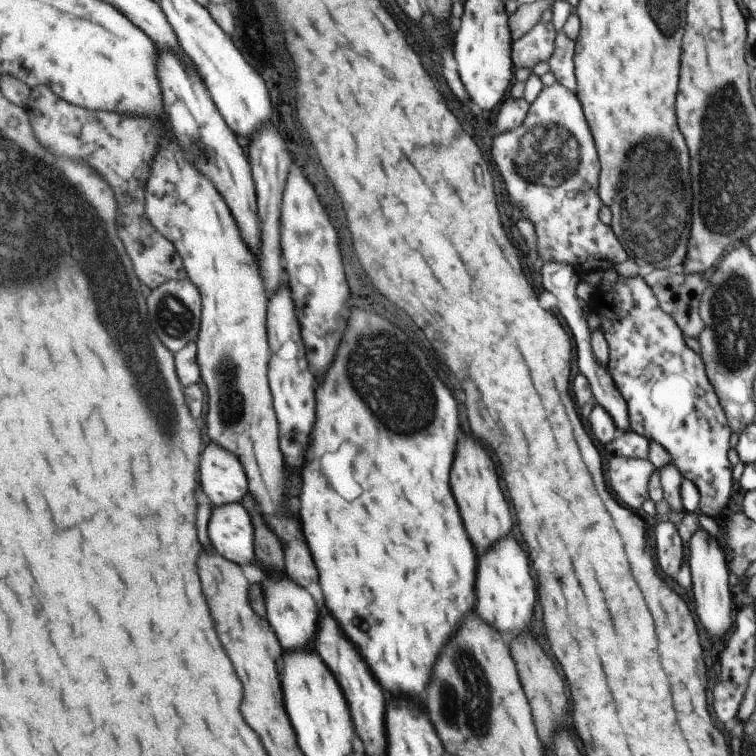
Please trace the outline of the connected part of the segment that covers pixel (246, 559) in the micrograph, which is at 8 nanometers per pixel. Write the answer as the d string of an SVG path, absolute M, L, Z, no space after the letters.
M235 502L235 504L227 504L227 506L213 506L211 508L211 520L209 520L209 536L215 544L215 548L219 550L219 554L223 554L227 560L239 562L241 566L247 564L255 564L257 562L257 530L255 530L255 520L251 518L251 512L247 510L247 506Z

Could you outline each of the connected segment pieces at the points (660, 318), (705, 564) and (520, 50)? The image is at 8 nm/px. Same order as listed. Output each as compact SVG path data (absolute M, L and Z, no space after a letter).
M641 276L633 278L617 278L607 292L601 292L597 286L593 290L591 310L599 316L599 330L607 342L607 374L615 382L615 390L623 398L627 406L627 420L629 430L643 436L645 440L657 442L667 456L671 458L673 466L679 468L679 476L695 484L699 492L699 512L711 520L723 512L731 494L731 466L727 462L729 450L729 428L727 416L707 380L707 370L699 358L699 354L691 352L683 342L683 332L675 326L675 320L663 312L655 292Z
M697 528L689 540L687 546L689 558L687 558L687 566L691 570L691 586L695 588L695 612L699 614L699 622L703 624L703 628L713 634L713 636L723 636L727 632L727 628L731 626L733 630L733 622L731 622L731 598L729 598L729 586L727 586L727 564L725 564L725 556L719 548L719 544L715 542L715 538L711 538L703 528Z
M537 22L519 40L511 44L511 58L517 68L531 68L539 62L547 62L555 52L557 32L551 24Z

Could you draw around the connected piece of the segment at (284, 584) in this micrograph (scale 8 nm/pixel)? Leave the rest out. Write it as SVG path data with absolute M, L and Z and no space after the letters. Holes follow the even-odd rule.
M265 574L261 580L265 596L267 596L267 610L269 610L269 620L275 632L279 634L279 640L283 642L285 650L297 650L305 648L313 638L315 632L319 630L319 604L313 598L311 592L307 592L303 586L293 582L289 576L281 574ZM317 628L317 630L315 630Z

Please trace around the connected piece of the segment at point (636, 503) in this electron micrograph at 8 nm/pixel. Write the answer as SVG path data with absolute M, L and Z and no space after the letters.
M611 458L607 462L607 482L611 482L611 492L619 502L631 506L631 510L639 510L647 496L647 480L653 472L653 464L635 458Z

